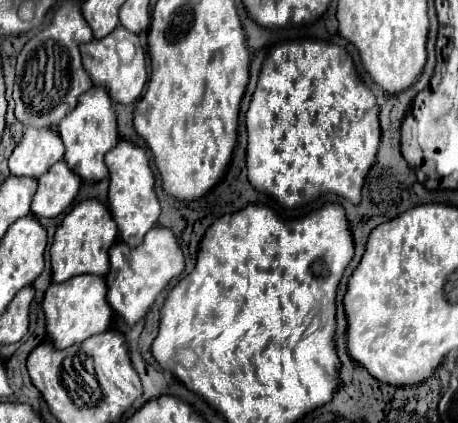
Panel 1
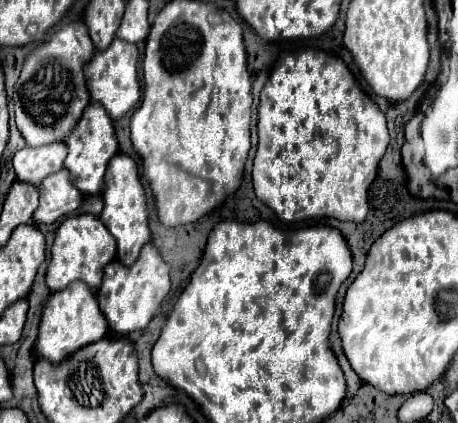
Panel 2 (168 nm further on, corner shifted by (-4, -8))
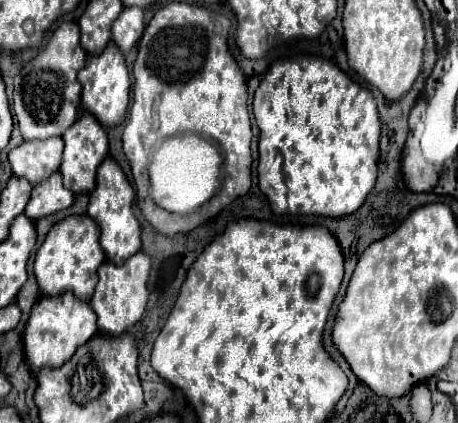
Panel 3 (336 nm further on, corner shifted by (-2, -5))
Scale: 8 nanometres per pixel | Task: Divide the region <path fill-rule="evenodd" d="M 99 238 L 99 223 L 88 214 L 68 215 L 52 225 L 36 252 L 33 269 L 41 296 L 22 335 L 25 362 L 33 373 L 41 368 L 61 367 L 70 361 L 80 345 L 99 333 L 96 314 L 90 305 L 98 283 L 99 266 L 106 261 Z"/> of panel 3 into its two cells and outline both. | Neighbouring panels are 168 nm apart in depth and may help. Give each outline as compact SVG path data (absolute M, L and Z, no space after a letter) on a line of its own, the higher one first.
M88 214L68 215L52 225L45 241L37 250L33 264L35 278L41 295L60 295L70 292L90 302L98 283L99 266L106 261L105 252L99 243L100 227Z
M70 292L52 296L41 295L26 322L22 335L22 348L25 362L33 373L41 368L61 367L70 361L80 345L84 345L99 333L96 314L90 302L79 300Z

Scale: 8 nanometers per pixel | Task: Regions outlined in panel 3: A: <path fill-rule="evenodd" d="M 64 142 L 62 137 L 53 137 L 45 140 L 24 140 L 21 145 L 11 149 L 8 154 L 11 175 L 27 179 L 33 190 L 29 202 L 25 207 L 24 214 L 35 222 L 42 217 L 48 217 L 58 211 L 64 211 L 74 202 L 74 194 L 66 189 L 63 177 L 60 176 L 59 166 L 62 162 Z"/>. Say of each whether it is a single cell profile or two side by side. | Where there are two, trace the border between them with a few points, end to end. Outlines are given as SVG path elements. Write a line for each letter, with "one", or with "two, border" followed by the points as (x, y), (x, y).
A: two, border (58, 171), (55, 170), (33, 186)

